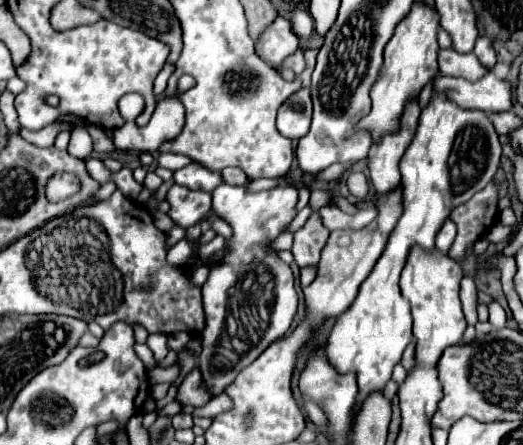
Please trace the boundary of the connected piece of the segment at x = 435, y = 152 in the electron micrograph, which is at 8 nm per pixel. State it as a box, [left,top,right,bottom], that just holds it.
[326,96,502,410]

